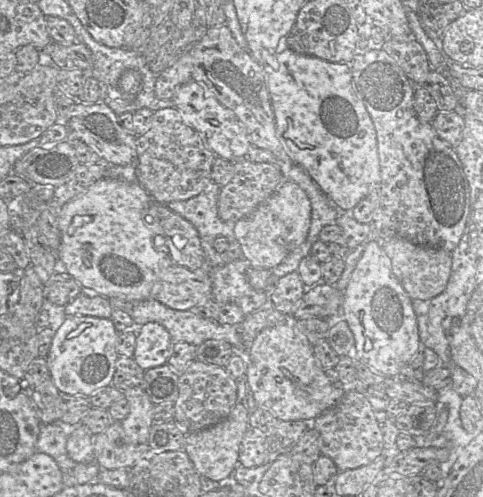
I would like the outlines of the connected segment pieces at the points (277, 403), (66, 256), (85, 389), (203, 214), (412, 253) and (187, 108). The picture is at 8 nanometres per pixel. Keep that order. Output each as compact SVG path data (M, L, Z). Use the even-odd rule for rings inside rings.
M281 324L262 330L246 353L249 363L245 375L254 399L258 407L268 410L280 421L312 422L319 415L334 407L346 392L340 384L333 384L328 380L324 369L314 355L313 347L296 329L295 324Z
M103 178L61 206L58 259L82 289L93 289L106 298L130 301L150 298L160 273L175 264L167 253L156 250L153 233L144 224L144 208L151 200L139 183Z
M67 316L55 331L48 355L47 366L54 385L60 393L91 396L112 385L116 361L117 330L110 318Z
M210 182L197 196L188 200L173 201L168 207L188 220L198 231L202 249L211 267L217 267L241 258L241 248L234 233L235 222L224 221L218 214L218 197L220 186ZM224 236L229 244L233 244L232 253L219 253L214 248L214 240Z
M397 237L382 239L381 244L393 274L412 300L429 300L444 291L452 266L449 252L436 247L421 246Z
M196 81L183 84L176 91L172 101L187 123L197 131L205 146L216 157L235 162L245 159L250 147L254 147L250 144L245 128L236 115L219 103L202 84Z

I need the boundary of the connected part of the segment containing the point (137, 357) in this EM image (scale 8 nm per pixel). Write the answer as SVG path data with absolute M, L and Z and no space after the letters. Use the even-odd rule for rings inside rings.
M156 322L136 326L137 337L133 358L143 370L167 363L172 353L172 340L169 332Z

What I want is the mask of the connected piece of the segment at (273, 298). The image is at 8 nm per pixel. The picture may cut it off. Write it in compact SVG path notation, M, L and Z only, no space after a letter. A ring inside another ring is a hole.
M294 271L275 279L275 283L268 291L268 299L278 311L292 314L301 302L305 292L306 286L298 272Z

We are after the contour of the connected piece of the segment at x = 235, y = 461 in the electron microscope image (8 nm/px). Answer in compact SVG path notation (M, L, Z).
M236 403L228 417L218 424L186 434L185 453L202 478L221 481L230 477L239 464L239 451L248 430L249 414L243 404Z

